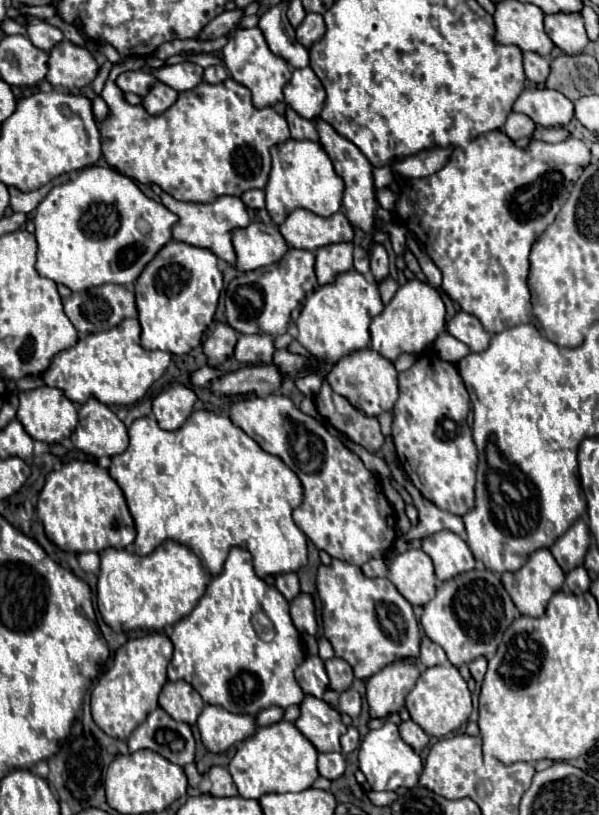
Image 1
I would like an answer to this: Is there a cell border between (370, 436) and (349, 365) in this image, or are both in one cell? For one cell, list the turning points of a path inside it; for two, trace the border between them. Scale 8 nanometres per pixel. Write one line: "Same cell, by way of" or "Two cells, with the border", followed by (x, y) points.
Two cells, with the border (324, 382), (327, 382), (333, 388), (333, 391), (346, 397), (359, 411), (362, 411), (365, 415), (377, 418)

